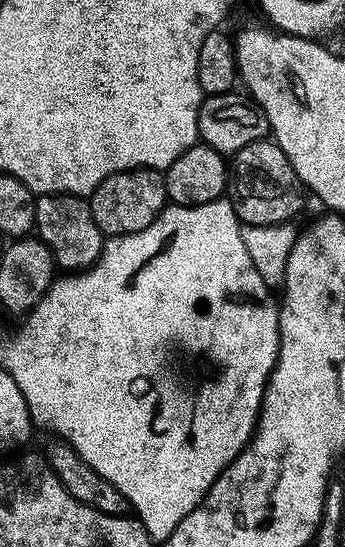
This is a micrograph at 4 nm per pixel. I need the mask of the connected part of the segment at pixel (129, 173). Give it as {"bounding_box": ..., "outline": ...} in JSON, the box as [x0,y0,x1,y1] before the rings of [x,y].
{"bounding_box":[89,166,168,237],"outline":[[[136,166],[124,172],[114,172],[95,187],[89,197],[91,214],[104,237],[124,236],[137,230],[145,230],[149,222],[159,217],[168,207],[167,182],[160,169],[150,166]]]}

